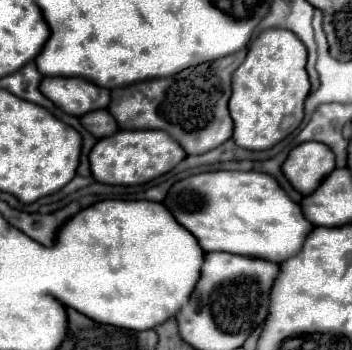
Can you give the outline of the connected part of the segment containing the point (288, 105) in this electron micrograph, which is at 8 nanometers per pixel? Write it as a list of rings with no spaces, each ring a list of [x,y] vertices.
[[[263,30],[249,46],[245,62],[233,74],[229,112],[235,122],[233,140],[245,150],[267,150],[287,138],[305,116],[305,98],[311,84],[305,70],[307,52],[289,30]]]

